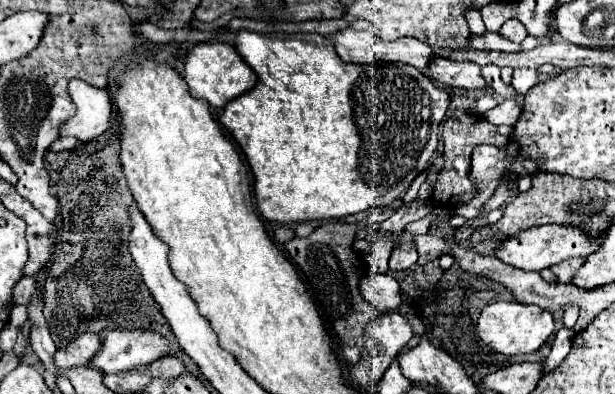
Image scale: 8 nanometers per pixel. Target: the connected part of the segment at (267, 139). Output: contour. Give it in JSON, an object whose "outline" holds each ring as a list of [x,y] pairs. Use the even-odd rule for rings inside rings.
{"outline":[[[240,30],[236,34],[234,48],[242,56],[242,60],[250,68],[254,68],[254,72],[258,76],[258,84],[248,94],[238,96],[230,104],[224,106],[220,124],[230,130],[230,134],[234,136],[234,140],[240,144],[242,152],[246,154],[246,160],[248,160],[254,180],[256,180],[254,182],[256,206],[264,218],[276,220],[276,222],[306,222],[306,220],[320,220],[320,218],[342,218],[348,214],[356,214],[356,212],[374,208],[374,206],[390,206],[396,198],[404,196],[404,192],[408,190],[412,180],[428,166],[428,162],[438,146],[438,126],[444,122],[444,116],[446,116],[446,110],[450,104],[450,96],[448,96],[448,92],[436,88],[434,82],[428,76],[424,76],[422,72],[418,72],[416,68],[410,68],[404,64],[386,64],[386,62],[380,62],[376,66],[346,64],[336,54],[334,44],[326,36],[308,34],[308,32],[264,34],[264,32]],[[354,118],[364,118],[364,142],[358,134],[358,126],[356,126]]]}

